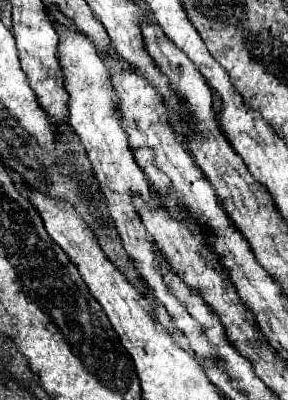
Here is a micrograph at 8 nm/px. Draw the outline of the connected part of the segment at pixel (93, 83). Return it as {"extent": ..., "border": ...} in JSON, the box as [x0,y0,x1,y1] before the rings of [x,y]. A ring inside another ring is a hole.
{"extent":[55,24,219,362],"border":[[[55,24],[55,30],[59,34],[59,50],[61,50],[59,60],[61,60],[61,68],[65,70],[63,72],[65,88],[71,96],[69,98],[69,124],[75,130],[75,134],[79,136],[81,144],[85,146],[85,152],[93,164],[95,178],[99,182],[99,190],[105,194],[107,214],[109,214],[109,218],[113,218],[113,226],[123,242],[123,248],[129,254],[129,258],[135,262],[143,282],[151,288],[153,296],[165,306],[167,314],[173,318],[173,324],[177,326],[177,330],[181,330],[189,338],[189,344],[195,350],[195,354],[217,362],[219,354],[213,350],[213,344],[205,338],[201,324],[197,324],[197,320],[193,320],[187,314],[185,304],[179,298],[175,298],[173,290],[169,290],[163,284],[163,270],[161,270],[161,264],[159,264],[157,252],[155,252],[157,248],[153,246],[153,242],[141,222],[141,216],[137,214],[137,206],[133,206],[135,194],[139,194],[145,202],[151,198],[149,180],[145,178],[143,170],[137,168],[133,152],[129,150],[127,134],[119,126],[119,112],[115,110],[115,104],[113,104],[113,88],[109,86],[109,72],[107,72],[103,60],[99,58],[95,46],[89,44],[89,40],[85,36],[73,34],[65,26],[59,26],[59,24]]]}

